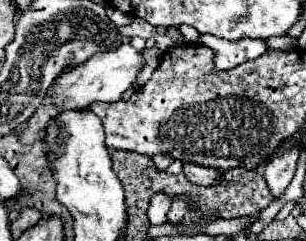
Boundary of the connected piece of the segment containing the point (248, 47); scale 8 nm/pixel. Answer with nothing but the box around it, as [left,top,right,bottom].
[199,35,267,69]

